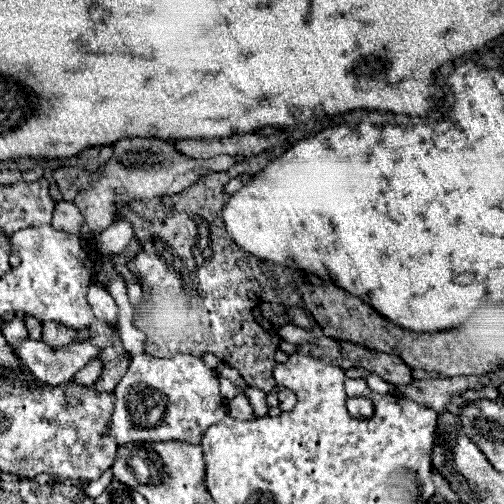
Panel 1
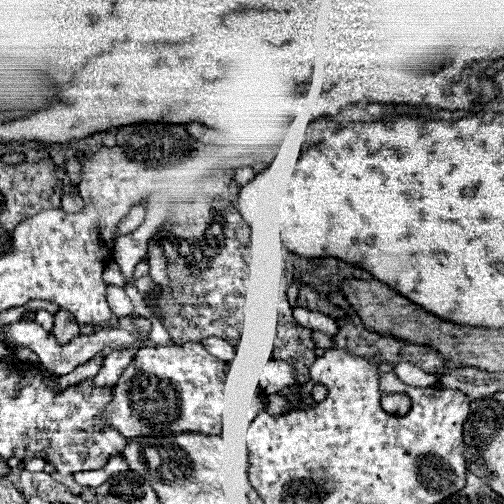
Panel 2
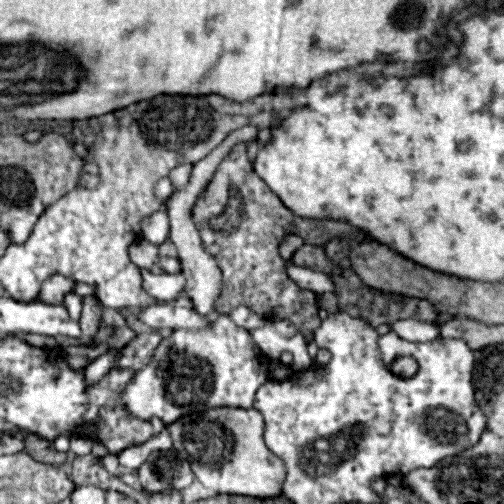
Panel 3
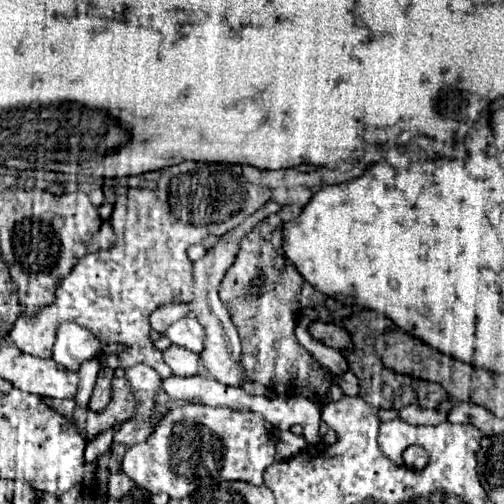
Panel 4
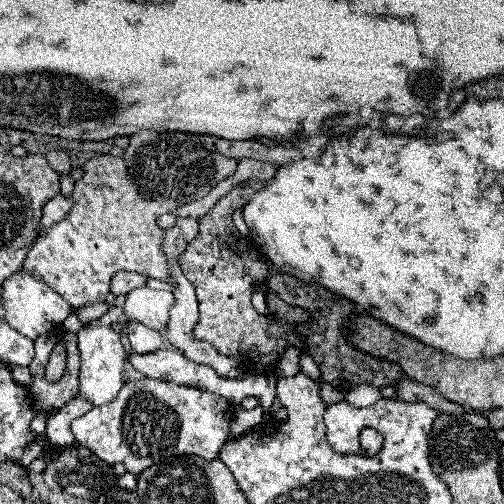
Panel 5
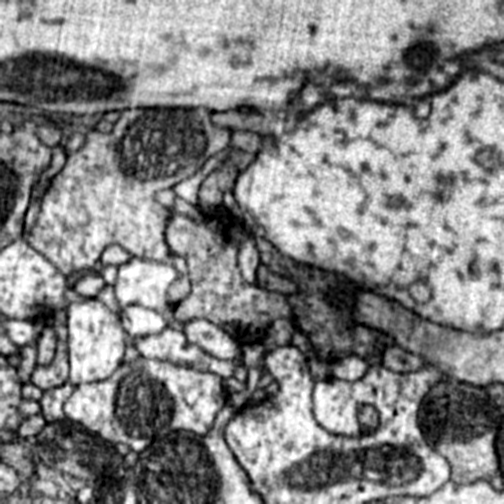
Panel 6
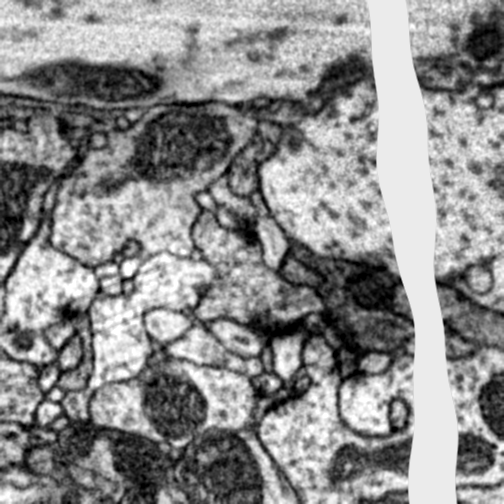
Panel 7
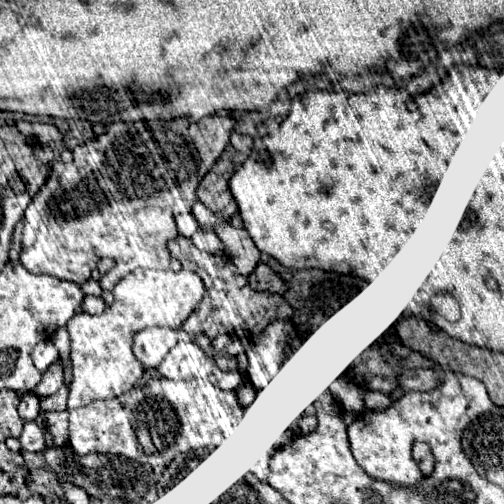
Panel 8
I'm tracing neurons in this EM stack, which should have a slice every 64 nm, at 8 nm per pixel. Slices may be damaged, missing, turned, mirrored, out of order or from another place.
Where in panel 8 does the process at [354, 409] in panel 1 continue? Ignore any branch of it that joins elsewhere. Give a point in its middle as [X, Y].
[423, 456]

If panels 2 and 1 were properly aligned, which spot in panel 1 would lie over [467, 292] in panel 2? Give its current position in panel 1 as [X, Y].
[424, 298]

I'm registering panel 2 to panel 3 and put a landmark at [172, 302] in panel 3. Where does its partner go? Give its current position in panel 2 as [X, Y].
[140, 326]

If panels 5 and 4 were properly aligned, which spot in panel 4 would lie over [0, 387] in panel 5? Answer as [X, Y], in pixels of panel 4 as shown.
[44, 423]

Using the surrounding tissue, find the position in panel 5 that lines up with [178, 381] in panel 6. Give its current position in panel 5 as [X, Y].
[184, 405]

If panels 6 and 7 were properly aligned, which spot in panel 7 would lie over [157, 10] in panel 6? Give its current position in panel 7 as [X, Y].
[171, 7]

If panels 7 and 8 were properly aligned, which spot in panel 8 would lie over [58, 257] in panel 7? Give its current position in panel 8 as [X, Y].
[35, 278]

